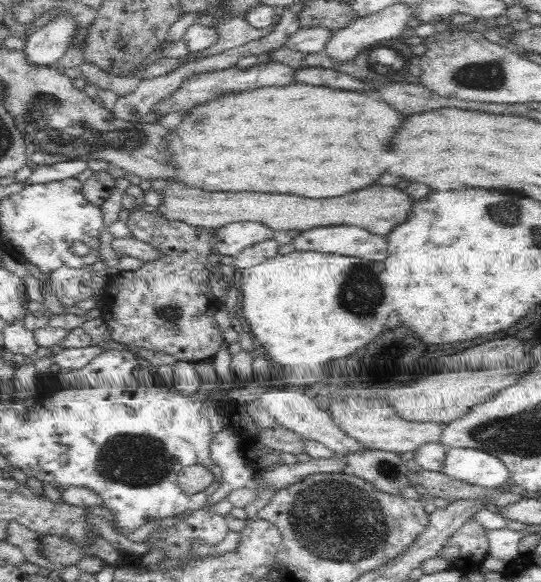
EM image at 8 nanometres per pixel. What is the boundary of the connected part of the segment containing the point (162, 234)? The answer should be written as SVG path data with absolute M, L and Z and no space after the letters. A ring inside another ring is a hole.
M141 210L127 215L125 225L131 237L157 249L159 258L139 266L137 270L119 271L111 275L111 278L107 276L107 288L98 296L97 306L101 310L101 317L107 323L110 338L121 344L165 352L183 362L193 363L213 358L224 338L215 324L215 313L220 309L221 303L213 295L209 285L211 274L218 273L217 264L209 261L209 256L213 253L212 232L182 222L169 222L155 213Z

